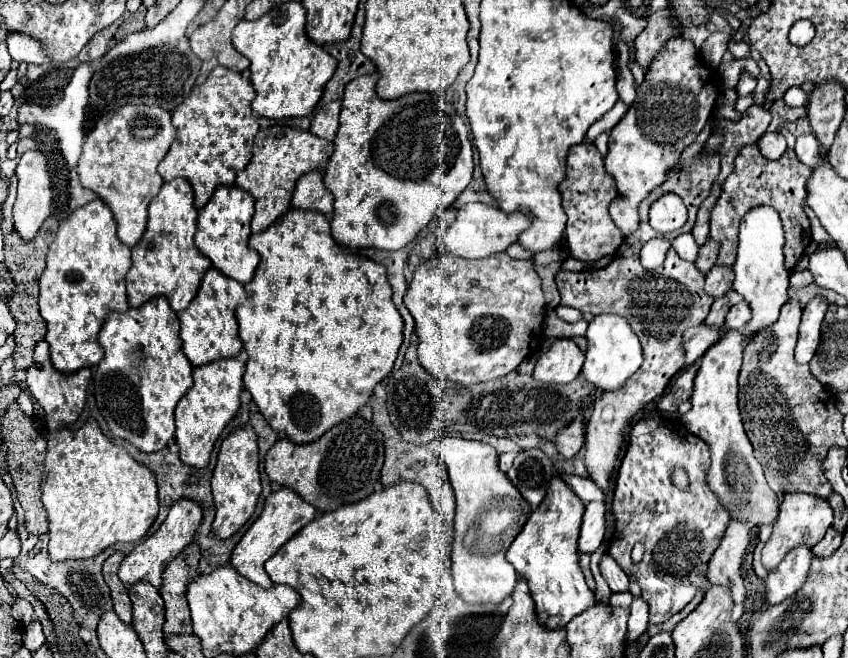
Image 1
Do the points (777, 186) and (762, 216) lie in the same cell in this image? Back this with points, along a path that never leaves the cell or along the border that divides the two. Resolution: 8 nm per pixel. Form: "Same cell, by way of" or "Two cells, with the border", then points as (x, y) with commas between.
Two cells, with the border (738, 248), (739, 226), (742, 219), (748, 214), (750, 209), (767, 205), (773, 207), (780, 216), (785, 237), (783, 250)

